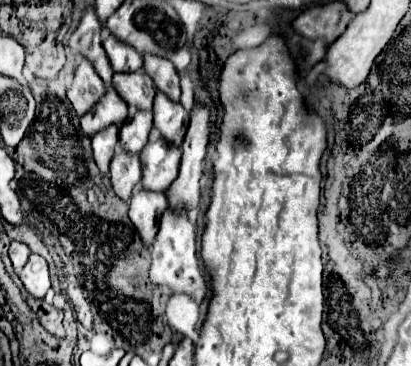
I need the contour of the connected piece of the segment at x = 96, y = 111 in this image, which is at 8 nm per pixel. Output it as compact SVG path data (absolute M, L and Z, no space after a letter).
M108 84L102 100L98 100L98 104L80 118L80 128L84 134L92 136L110 124L120 126L126 120L126 116L128 116L128 104L118 96L118 92L114 92L114 86Z

